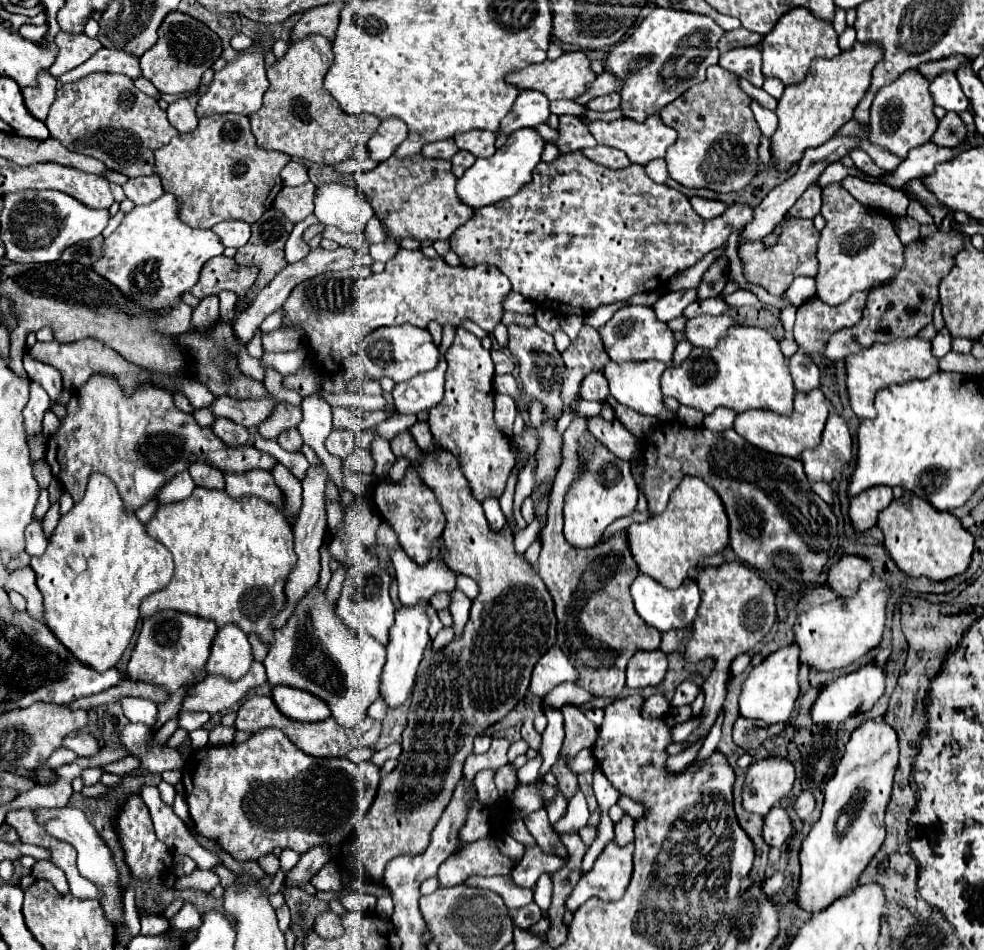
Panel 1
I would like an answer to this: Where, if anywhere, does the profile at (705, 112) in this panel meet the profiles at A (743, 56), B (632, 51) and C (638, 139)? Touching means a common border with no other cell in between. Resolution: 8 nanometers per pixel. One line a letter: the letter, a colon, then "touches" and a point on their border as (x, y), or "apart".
A: touches (727, 69)
B: touches (688, 88)
C: touches (673, 128)

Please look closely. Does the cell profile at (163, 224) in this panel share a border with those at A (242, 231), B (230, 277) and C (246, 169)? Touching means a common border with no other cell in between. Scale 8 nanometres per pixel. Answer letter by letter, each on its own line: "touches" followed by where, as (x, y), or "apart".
A: touches (218, 237)
B: touches (201, 269)
C: touches (179, 212)

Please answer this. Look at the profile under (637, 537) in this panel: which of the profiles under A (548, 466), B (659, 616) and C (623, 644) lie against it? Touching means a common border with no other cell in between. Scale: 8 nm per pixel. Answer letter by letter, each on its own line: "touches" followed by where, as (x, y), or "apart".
A: apart
B: touches (663, 584)
C: touches (631, 551)

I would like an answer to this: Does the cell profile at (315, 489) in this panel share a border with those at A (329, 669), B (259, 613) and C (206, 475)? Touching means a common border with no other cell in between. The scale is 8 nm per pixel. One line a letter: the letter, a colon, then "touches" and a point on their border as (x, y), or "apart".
A: touches (295, 605)
B: touches (288, 578)
C: apart

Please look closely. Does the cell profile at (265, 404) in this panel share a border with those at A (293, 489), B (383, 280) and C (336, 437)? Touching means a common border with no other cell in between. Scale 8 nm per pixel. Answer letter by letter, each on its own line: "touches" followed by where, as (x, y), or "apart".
A: apart
B: apart
C: apart

